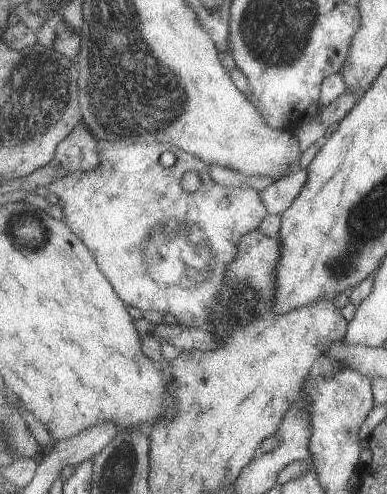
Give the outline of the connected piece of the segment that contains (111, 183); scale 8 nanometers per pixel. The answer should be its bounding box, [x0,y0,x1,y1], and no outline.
[48,139,269,328]

